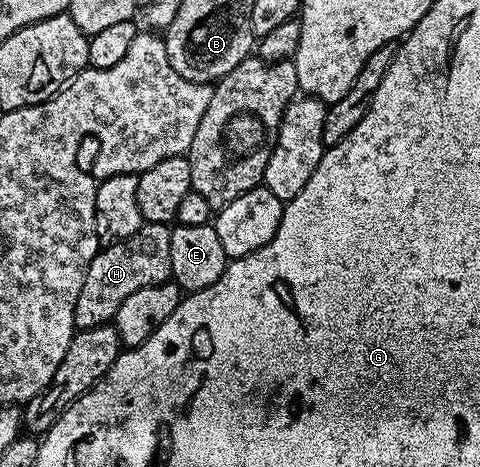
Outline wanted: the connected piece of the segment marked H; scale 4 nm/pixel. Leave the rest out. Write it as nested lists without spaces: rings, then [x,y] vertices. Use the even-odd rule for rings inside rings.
[[[142,223],[141,229],[125,240],[106,243],[87,266],[87,274],[83,278],[83,290],[79,290],[79,298],[75,302],[74,329],[94,328],[100,324],[109,324],[117,316],[123,301],[135,294],[135,290],[143,290],[143,286],[170,283],[171,270],[171,234],[168,224]]]

